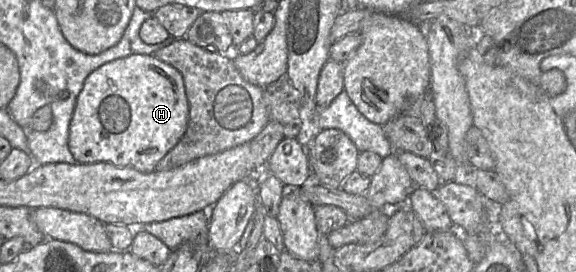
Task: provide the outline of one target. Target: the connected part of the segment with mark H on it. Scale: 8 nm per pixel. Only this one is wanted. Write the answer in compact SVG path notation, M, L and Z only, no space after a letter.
M134 54L106 63L88 75L77 97L68 146L75 160L81 164L106 162L149 173L179 143L188 121L189 103L180 72L155 55Z

